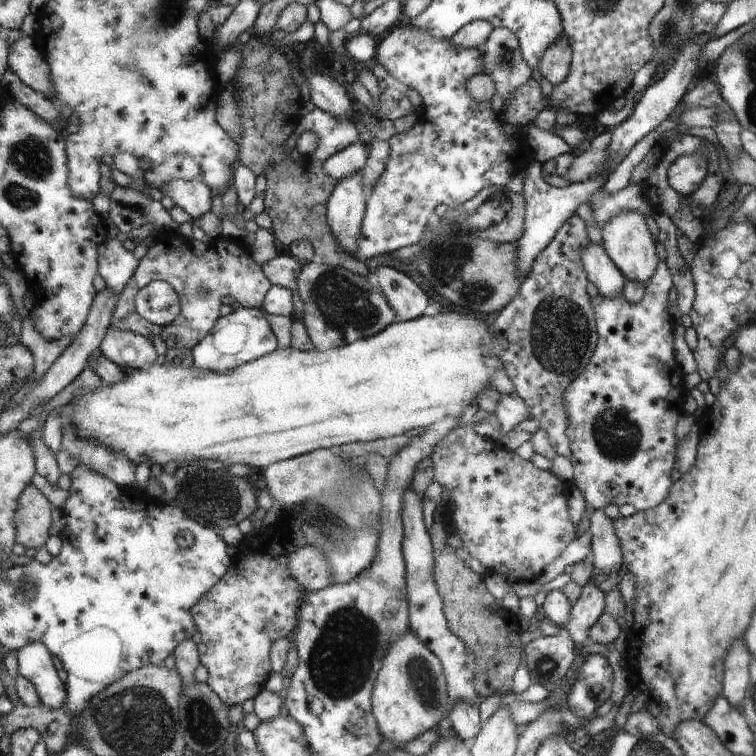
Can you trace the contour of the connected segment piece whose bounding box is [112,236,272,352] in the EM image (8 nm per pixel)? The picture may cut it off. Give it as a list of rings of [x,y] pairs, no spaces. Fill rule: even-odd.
[[[180,236],[177,248],[171,244],[154,243],[147,255],[142,258],[135,277],[123,290],[112,328],[134,331],[151,338],[158,336],[164,341],[170,338],[176,339],[178,348],[184,352],[185,349],[191,352],[197,343],[214,330],[216,321],[221,317],[219,308],[222,306],[224,296],[233,296],[242,307],[261,308],[272,284],[262,272],[262,267],[251,259],[249,247],[245,243],[219,237],[200,257],[194,255],[184,243],[180,240]],[[157,278],[162,278],[174,286],[181,304],[179,316],[165,327],[151,323],[138,307],[141,290]]]

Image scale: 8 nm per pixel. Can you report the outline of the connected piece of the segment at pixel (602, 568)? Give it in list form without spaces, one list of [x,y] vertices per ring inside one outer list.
[[[595,509],[590,516],[591,552],[595,572],[615,575],[624,569],[623,554],[613,522],[603,509]]]

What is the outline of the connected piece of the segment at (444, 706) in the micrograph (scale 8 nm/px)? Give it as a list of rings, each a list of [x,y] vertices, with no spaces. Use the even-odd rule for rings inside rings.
[[[409,631],[386,648],[383,668],[379,670],[371,696],[372,710],[384,738],[402,749],[415,738],[432,732],[454,706],[447,693],[447,679],[440,659],[418,636]]]

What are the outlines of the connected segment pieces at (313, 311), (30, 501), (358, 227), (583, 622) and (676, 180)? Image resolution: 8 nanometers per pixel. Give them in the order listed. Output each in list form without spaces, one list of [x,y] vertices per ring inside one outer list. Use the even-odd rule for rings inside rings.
[[[316,261],[303,263],[297,289],[304,301],[304,319],[310,340],[316,349],[328,350],[378,334],[397,320],[395,311],[379,287],[364,275],[344,267]]]
[[[32,483],[20,499],[18,543],[37,551],[43,549],[50,540],[51,528],[54,526],[54,509],[48,496]]]
[[[361,172],[339,180],[327,202],[327,221],[339,246],[354,256],[363,233],[368,193],[363,187]]]
[[[590,579],[582,588],[580,596],[573,602],[569,621],[564,626],[576,645],[582,645],[589,628],[605,611],[605,593]]]
[[[700,153],[678,157],[667,170],[670,186],[681,195],[692,195],[706,178],[708,162]]]

